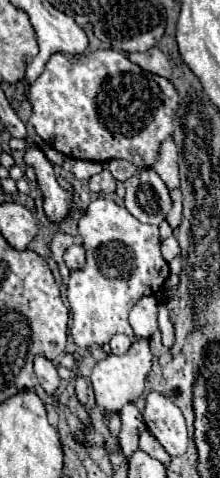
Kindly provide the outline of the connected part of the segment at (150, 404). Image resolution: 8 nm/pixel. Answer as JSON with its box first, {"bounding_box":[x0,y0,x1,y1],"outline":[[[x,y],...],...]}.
{"bounding_box":[143,392,187,456],"outline":[[[151,392],[146,398],[143,420],[171,456],[181,456],[187,450],[185,418],[171,400]]]}

